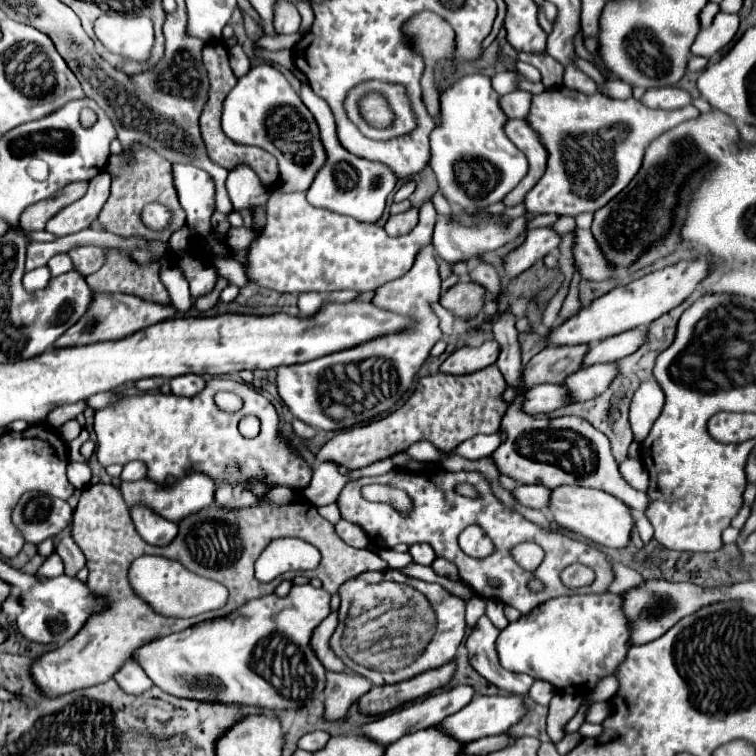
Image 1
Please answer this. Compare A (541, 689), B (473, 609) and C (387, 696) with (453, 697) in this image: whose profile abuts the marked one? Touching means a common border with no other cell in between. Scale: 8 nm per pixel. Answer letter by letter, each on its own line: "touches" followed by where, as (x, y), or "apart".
A: apart
B: apart
C: touches (413, 700)

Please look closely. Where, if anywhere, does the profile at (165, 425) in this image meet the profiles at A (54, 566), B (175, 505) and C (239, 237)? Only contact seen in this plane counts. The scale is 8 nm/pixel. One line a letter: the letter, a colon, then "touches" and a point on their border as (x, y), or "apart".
A: apart
B: touches (182, 477)
C: apart

